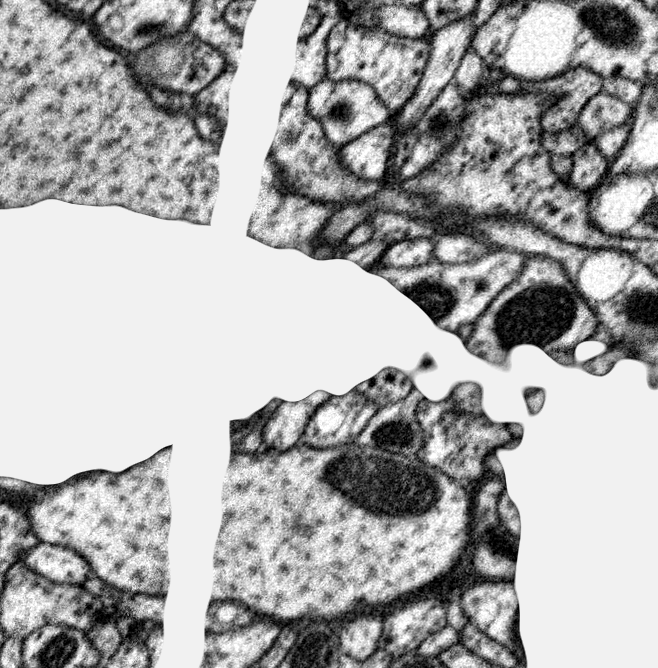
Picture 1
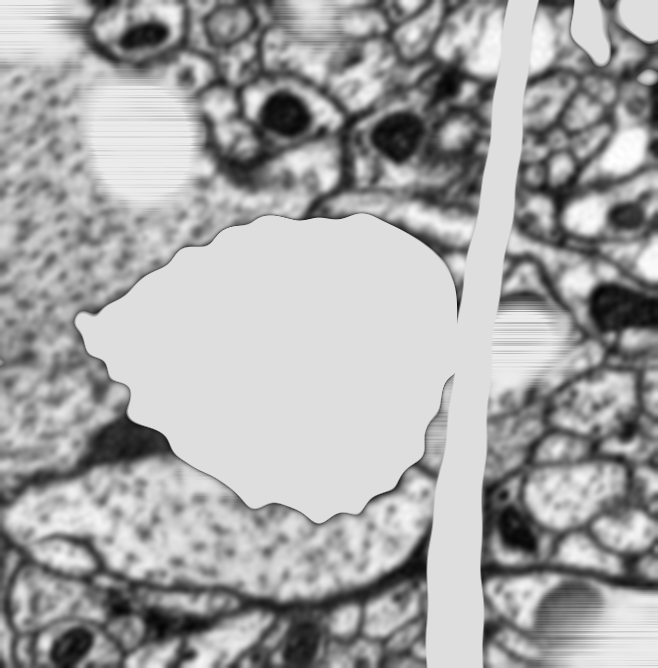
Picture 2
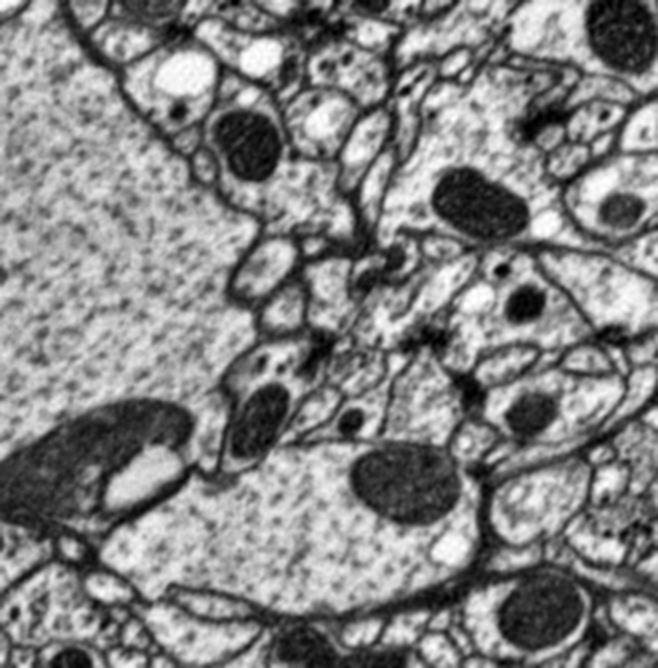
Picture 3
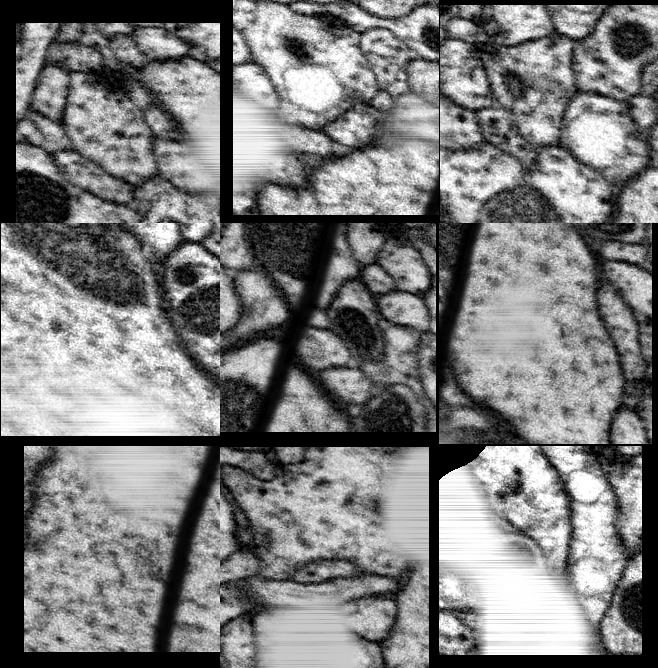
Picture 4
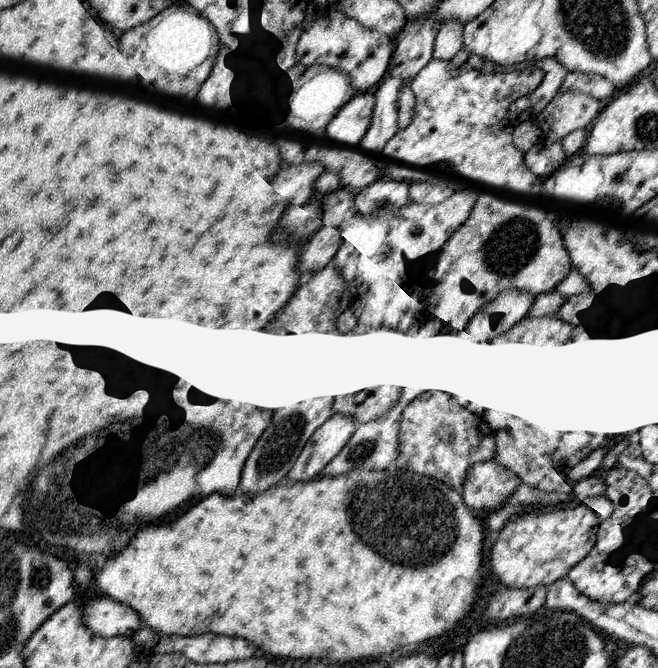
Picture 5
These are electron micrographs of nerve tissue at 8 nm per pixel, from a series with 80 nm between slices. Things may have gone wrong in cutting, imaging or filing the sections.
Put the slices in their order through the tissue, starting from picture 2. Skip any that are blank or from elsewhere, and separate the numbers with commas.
2, 1, 4, 5, 3

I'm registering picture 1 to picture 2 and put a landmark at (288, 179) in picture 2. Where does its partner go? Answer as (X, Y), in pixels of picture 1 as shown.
(337, 176)

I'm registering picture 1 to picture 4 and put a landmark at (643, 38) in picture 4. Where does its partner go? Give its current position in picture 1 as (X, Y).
(283, 151)

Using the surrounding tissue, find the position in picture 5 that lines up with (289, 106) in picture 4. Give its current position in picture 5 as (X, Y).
(355, 213)

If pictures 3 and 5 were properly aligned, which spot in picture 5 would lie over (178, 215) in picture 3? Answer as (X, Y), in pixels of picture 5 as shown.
(203, 165)

